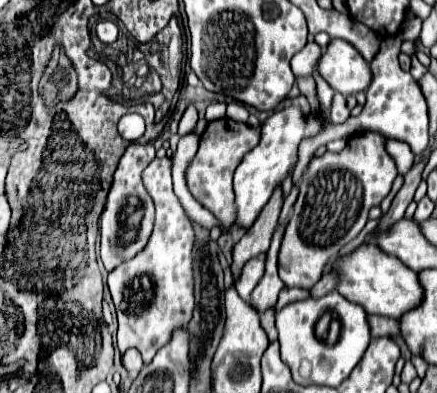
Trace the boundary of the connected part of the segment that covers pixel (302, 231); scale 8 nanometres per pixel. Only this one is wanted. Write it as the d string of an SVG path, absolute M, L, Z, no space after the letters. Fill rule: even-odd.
M360 133L348 141L344 151L326 151L320 157L312 157L302 175L294 213L286 225L278 253L278 269L284 285L302 289L316 285L330 257L338 257L346 243L358 237L368 221L368 211L382 203L396 177L394 159L386 153L384 137L378 133Z

